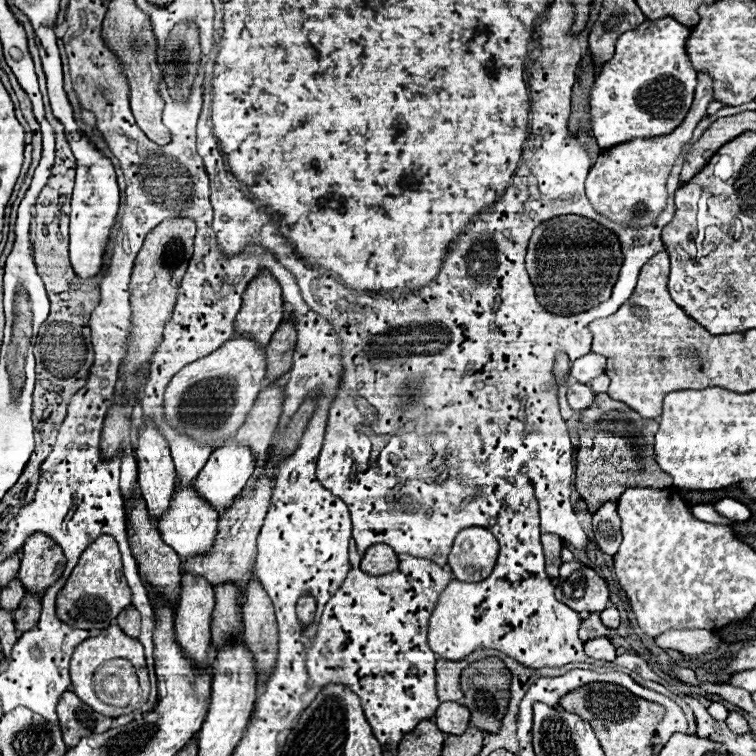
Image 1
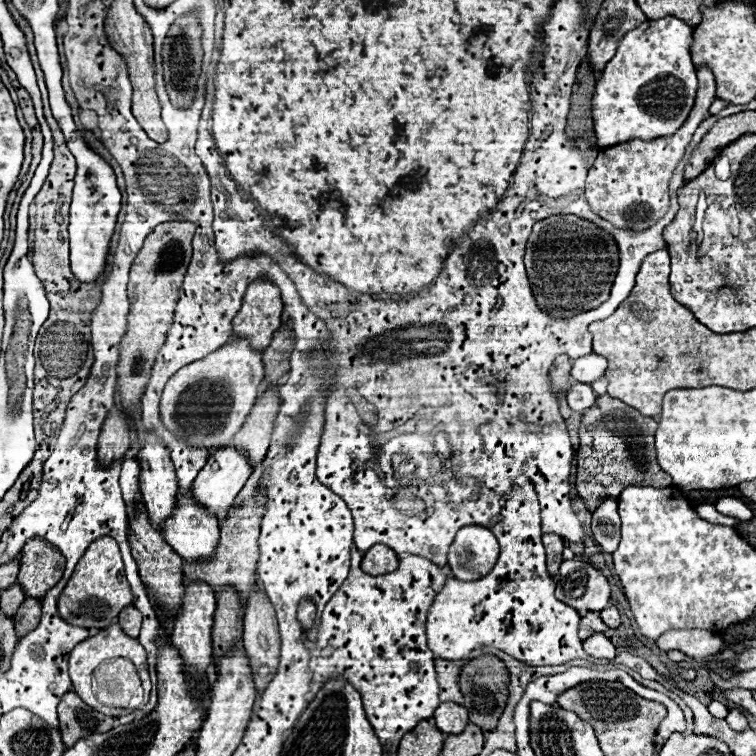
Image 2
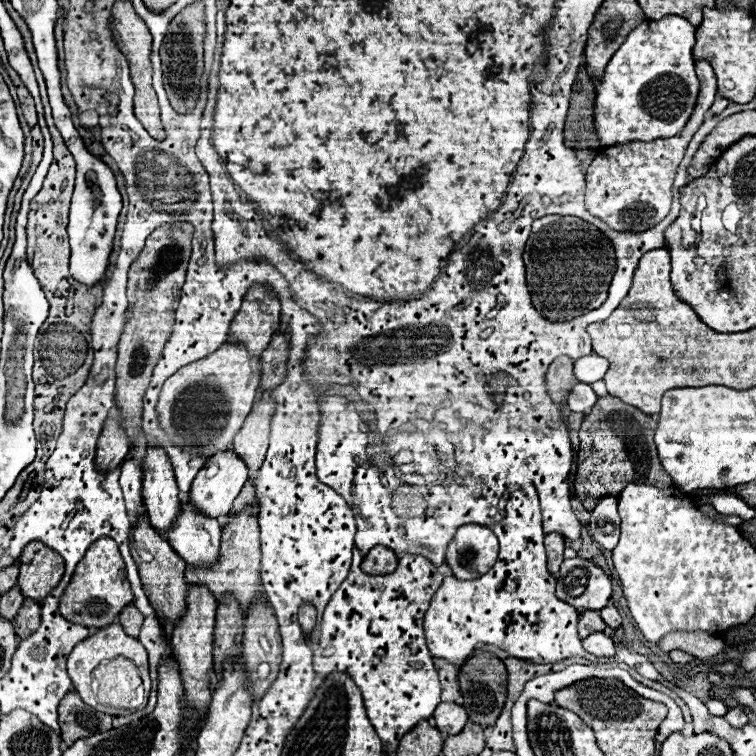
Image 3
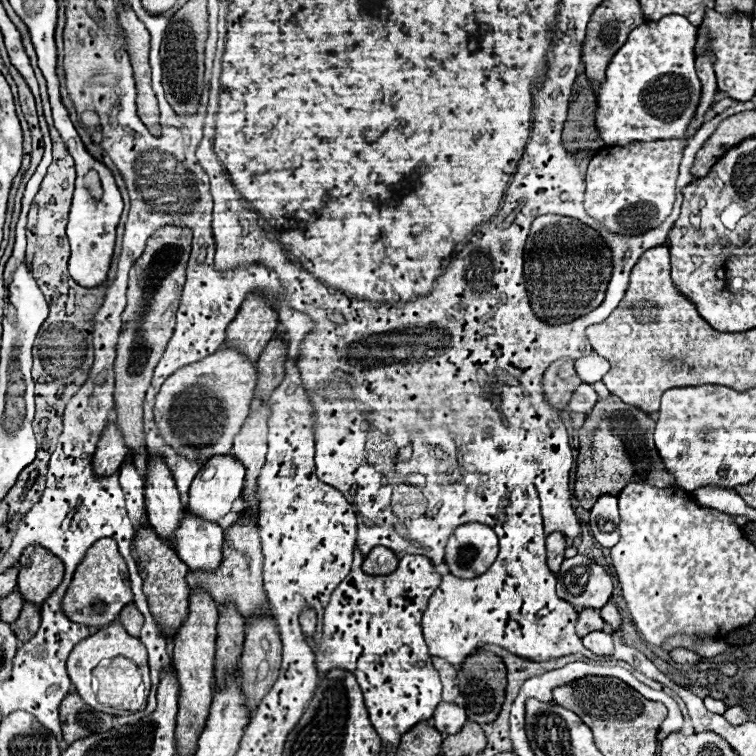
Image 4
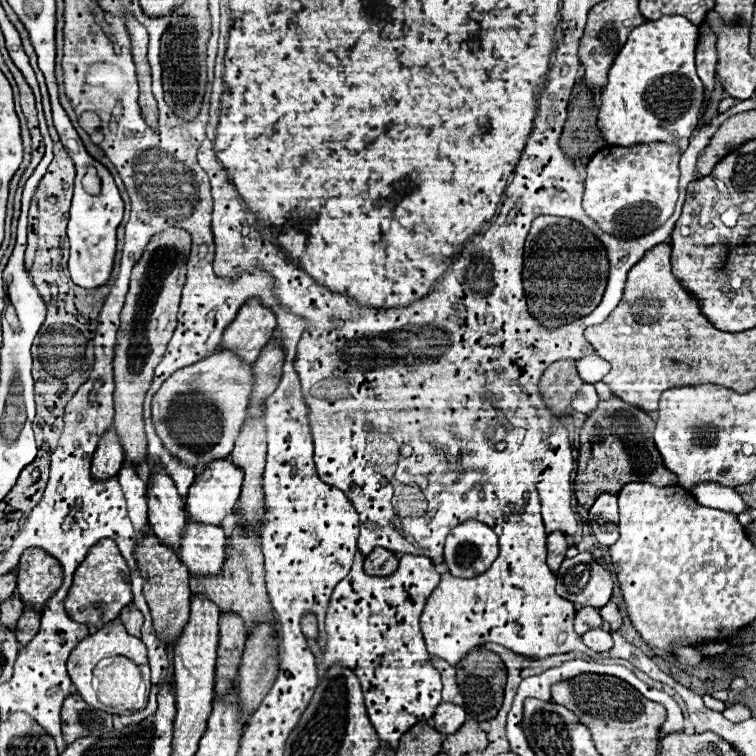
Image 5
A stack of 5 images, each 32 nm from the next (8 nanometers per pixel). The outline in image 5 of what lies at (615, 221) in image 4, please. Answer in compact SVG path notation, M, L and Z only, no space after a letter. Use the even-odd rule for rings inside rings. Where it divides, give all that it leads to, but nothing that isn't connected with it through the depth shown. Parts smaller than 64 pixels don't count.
M666 142L638 144L632 148L606 146L586 166L586 186L582 206L586 214L616 238L638 238L660 228L674 212L678 200L678 160L676 146ZM648 206L654 210L634 210Z

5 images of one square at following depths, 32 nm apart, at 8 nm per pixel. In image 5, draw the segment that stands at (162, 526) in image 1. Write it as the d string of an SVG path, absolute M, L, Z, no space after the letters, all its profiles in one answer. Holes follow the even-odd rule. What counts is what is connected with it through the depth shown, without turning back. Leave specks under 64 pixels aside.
M186 522L178 556L192 576L220 576L226 562L226 538L222 528Z

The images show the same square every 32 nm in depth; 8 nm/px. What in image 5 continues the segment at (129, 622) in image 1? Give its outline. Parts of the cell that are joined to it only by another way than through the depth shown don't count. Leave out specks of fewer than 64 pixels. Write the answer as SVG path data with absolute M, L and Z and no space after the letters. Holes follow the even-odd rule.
M132 604L132 606L126 606L126 608L122 610L122 614L120 614L120 622L126 626L128 634L132 634L132 636L140 636L144 618L142 618L140 610L138 610L134 604Z

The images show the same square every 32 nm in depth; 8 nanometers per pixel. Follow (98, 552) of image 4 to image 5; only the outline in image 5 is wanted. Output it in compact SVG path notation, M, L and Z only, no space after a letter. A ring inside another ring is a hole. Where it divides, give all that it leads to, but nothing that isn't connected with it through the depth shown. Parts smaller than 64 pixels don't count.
M100 540L84 562L78 566L74 574L74 584L72 590L68 592L66 598L66 610L68 616L76 622L84 622L88 626L98 626L102 628L110 620L120 616L120 610L132 602L132 590L130 590L130 568L126 566L126 560L122 558L118 546L114 540Z

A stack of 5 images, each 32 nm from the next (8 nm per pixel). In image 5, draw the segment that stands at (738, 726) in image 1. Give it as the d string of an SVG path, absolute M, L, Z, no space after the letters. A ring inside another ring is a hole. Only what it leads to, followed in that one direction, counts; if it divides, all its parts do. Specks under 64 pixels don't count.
M734 704L734 706L728 706L724 712L722 712L730 722L744 722L752 716L750 708L744 706L744 704Z

